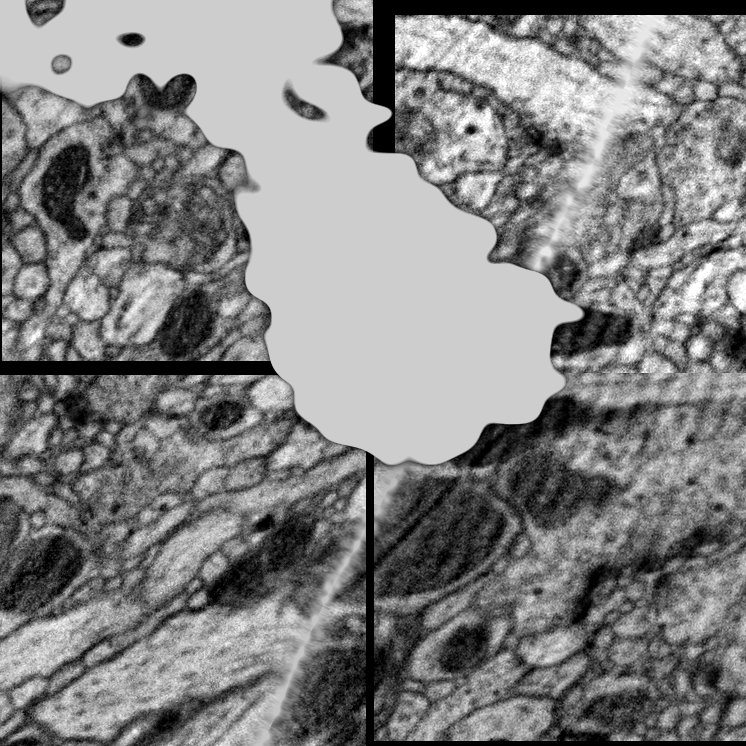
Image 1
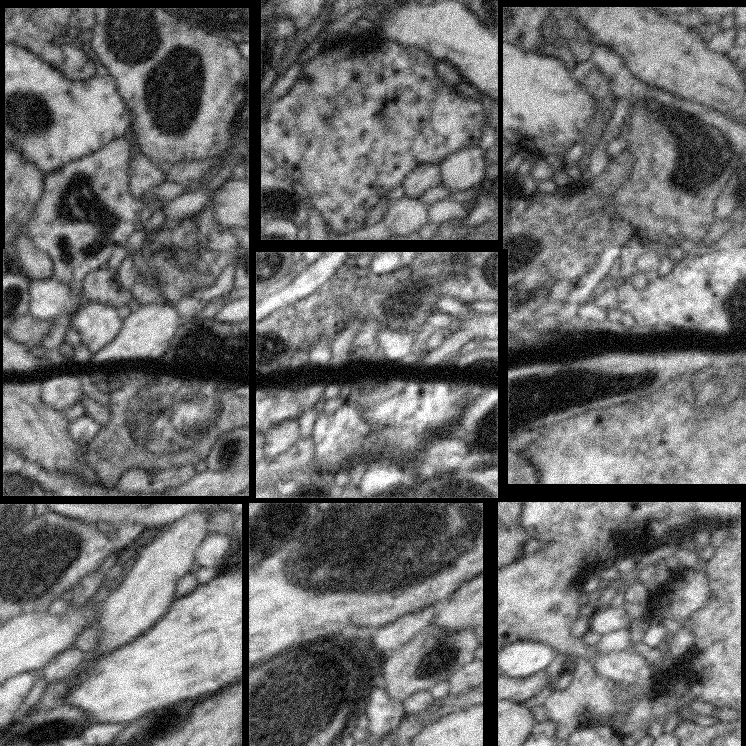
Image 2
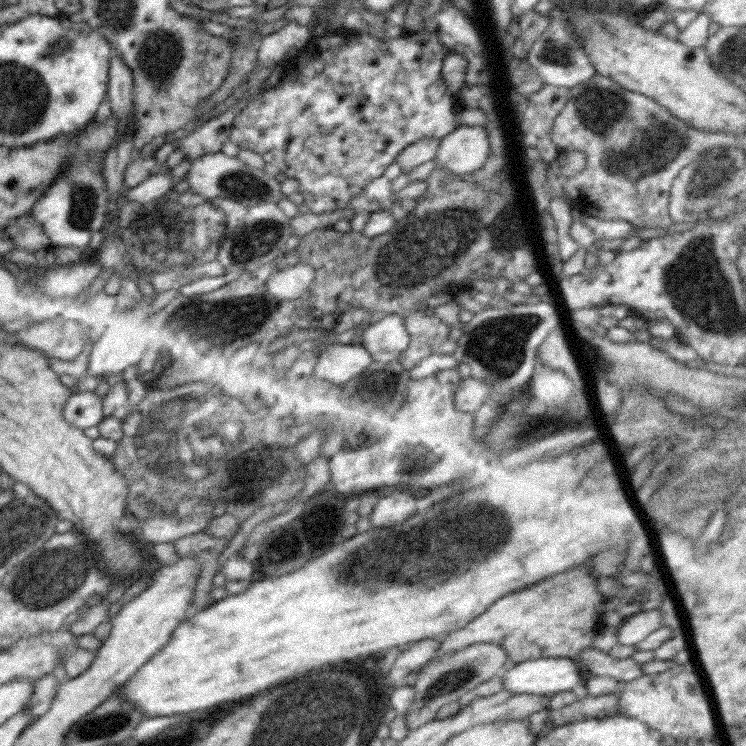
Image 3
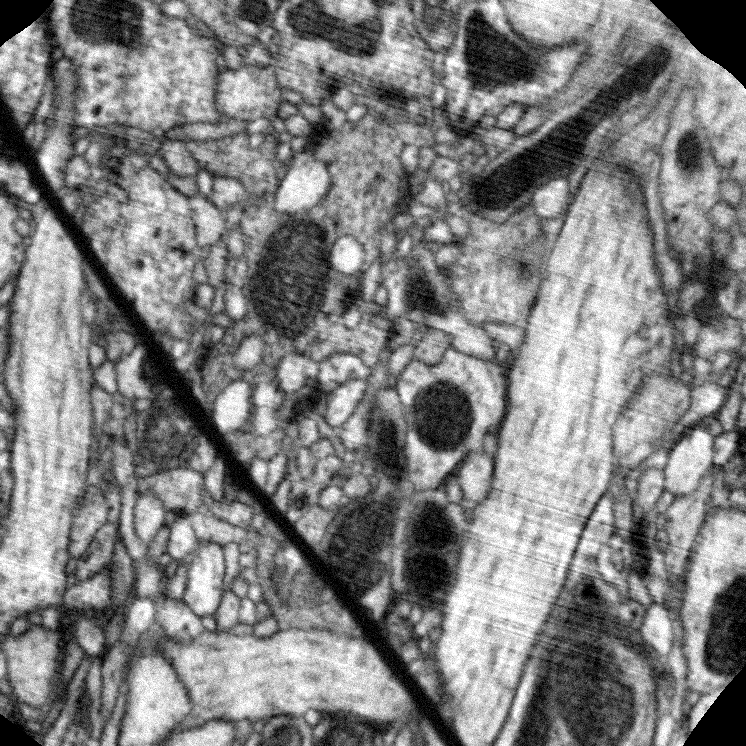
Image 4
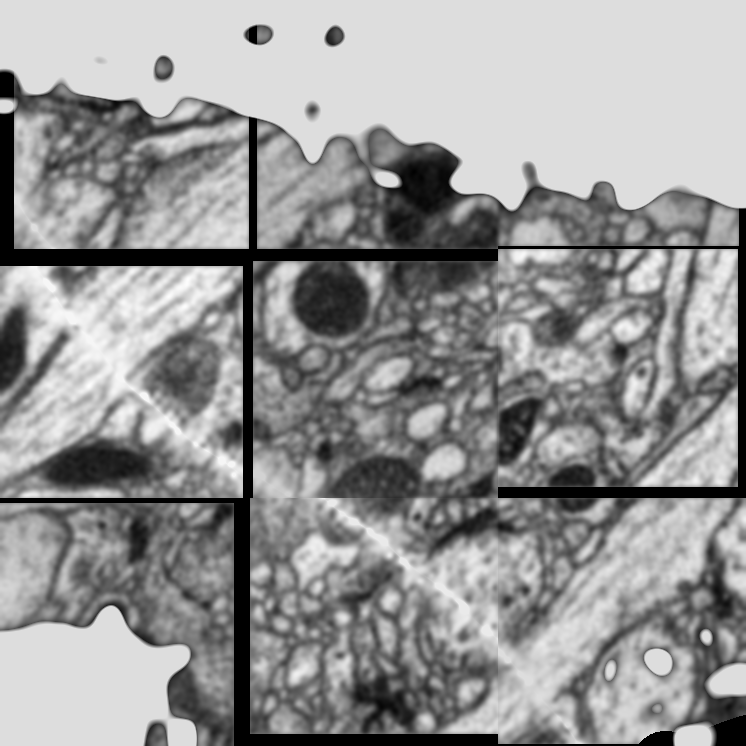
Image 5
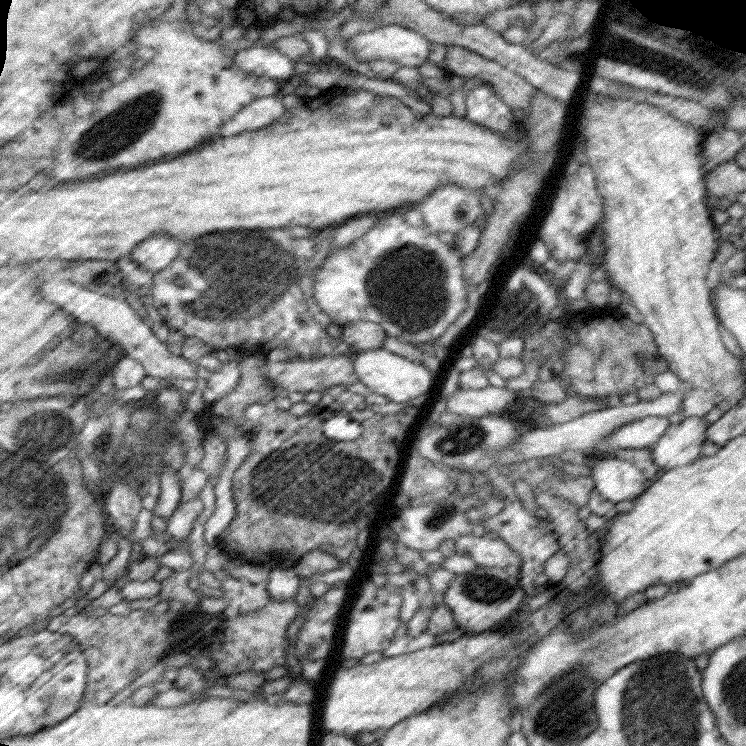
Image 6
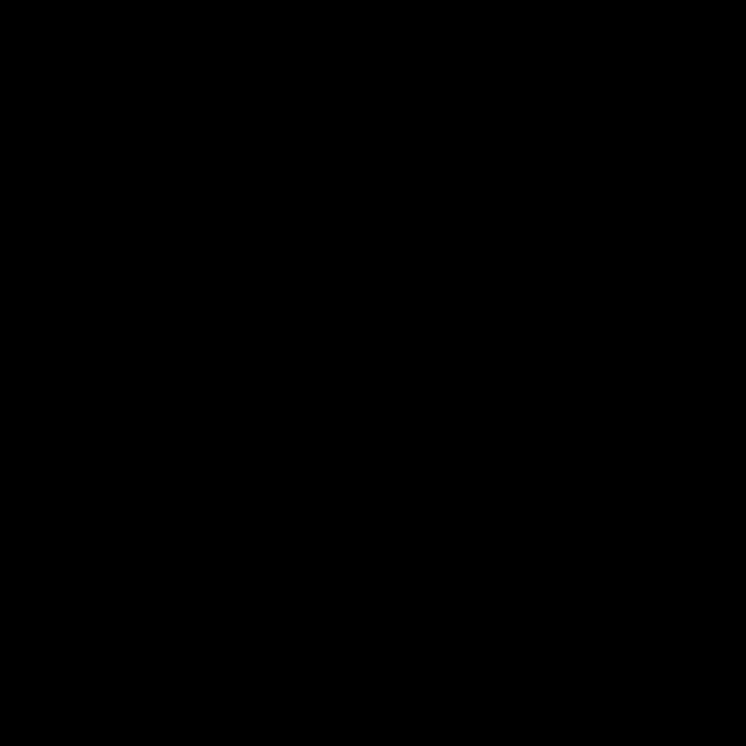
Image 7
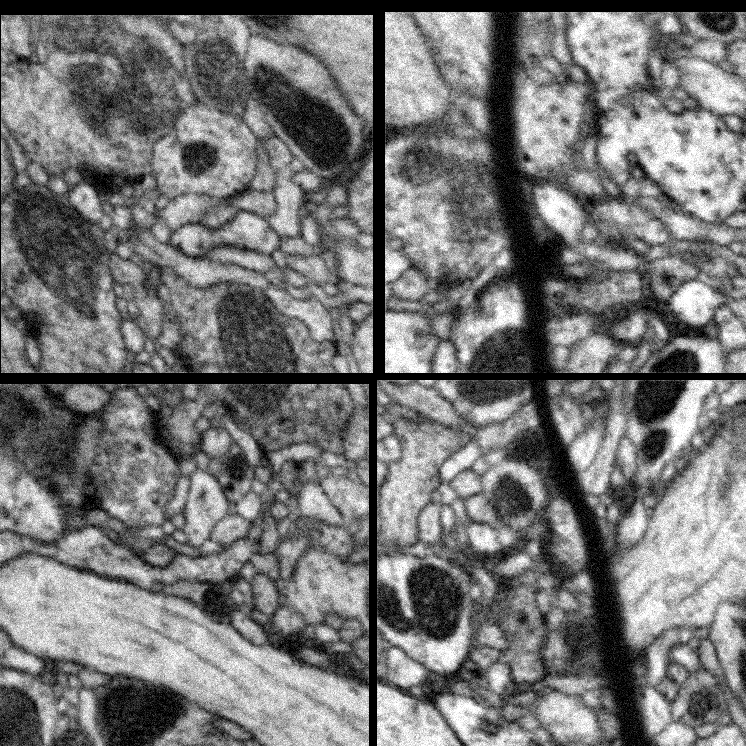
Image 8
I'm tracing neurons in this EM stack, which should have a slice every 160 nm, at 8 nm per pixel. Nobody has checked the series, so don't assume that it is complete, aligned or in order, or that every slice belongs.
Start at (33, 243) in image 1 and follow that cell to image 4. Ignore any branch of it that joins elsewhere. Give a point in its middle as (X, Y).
(89, 517)

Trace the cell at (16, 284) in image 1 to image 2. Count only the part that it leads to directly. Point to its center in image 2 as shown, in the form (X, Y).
(48, 299)

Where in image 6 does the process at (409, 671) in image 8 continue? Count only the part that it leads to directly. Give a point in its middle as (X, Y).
(618, 479)

